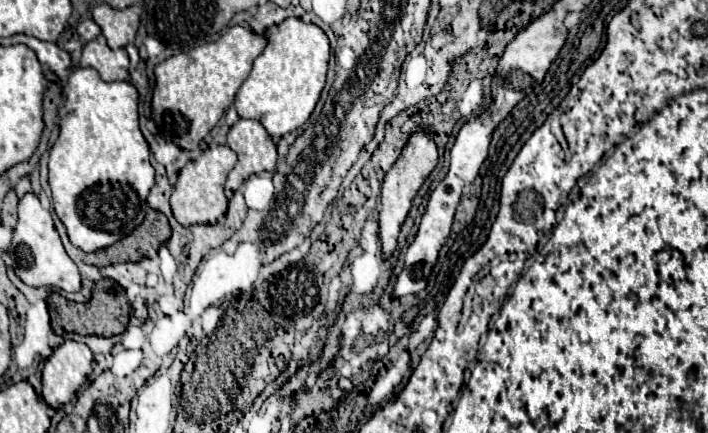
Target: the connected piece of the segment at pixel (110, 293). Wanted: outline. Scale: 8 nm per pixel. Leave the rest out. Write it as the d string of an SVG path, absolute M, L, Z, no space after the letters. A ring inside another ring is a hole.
M113 279L97 281L93 287L93 295L87 303L69 301L57 292L51 294L51 302L53 310L57 313L57 315L51 315L51 326L57 335L65 335L65 333L75 331L80 335L111 337L111 335L123 333L129 323L129 313L131 313L129 299L125 295L125 289L119 283L115 283Z

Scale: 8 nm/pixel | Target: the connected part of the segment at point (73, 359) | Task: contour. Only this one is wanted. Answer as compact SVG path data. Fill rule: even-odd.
M65 339L43 367L43 399L53 409L69 403L91 371L93 355L85 343Z

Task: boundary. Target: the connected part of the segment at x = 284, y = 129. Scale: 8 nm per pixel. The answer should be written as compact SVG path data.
M289 17L267 31L267 47L255 59L253 71L235 95L235 109L243 119L257 119L269 135L285 135L301 127L313 113L325 87L329 39L313 23Z

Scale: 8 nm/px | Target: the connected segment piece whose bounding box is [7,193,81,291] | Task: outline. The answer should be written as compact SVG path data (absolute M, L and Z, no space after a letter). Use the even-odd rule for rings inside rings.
M27 193L25 197L19 199L19 219L13 229L13 239L11 239L11 245L7 251L13 261L13 271L23 283L33 285L33 287L53 285L63 291L81 289L77 265L63 251L63 245L61 245L59 233L55 231L51 213L47 209L43 209L43 205L35 193Z

